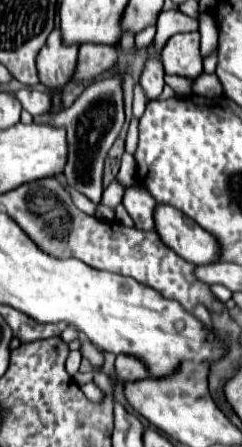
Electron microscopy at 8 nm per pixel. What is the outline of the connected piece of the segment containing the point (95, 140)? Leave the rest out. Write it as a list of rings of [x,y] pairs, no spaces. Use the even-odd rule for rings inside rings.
[[[116,69],[110,77],[92,81],[72,107],[62,109],[60,113],[46,113],[34,117],[36,123],[50,123],[56,127],[64,127],[68,135],[68,161],[62,169],[68,187],[74,187],[90,201],[98,203],[102,197],[102,175],[106,155],[116,141],[122,125],[124,125],[124,93],[122,93],[122,71]]]

